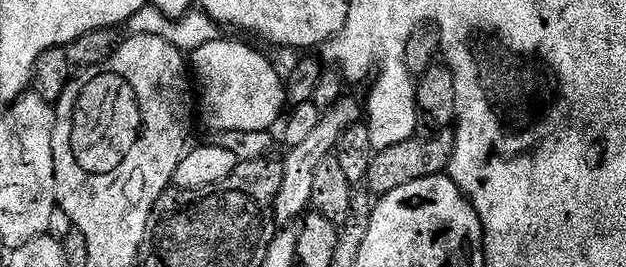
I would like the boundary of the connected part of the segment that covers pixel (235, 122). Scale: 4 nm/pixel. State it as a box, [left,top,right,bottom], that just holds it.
[190,37,286,133]

